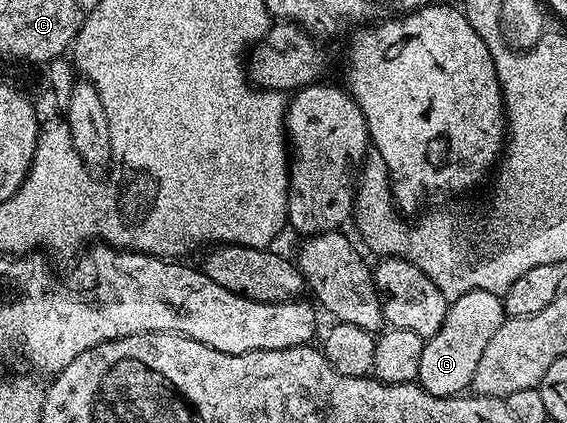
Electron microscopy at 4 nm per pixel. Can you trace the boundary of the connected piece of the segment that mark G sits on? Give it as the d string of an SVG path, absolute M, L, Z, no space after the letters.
M473 290L457 295L447 305L440 332L423 341L416 379L418 385L432 392L432 396L447 398L463 393L473 383L480 356L484 356L484 348L488 348L488 340L496 336L496 328L500 328L506 319L506 307L499 295L487 290Z

